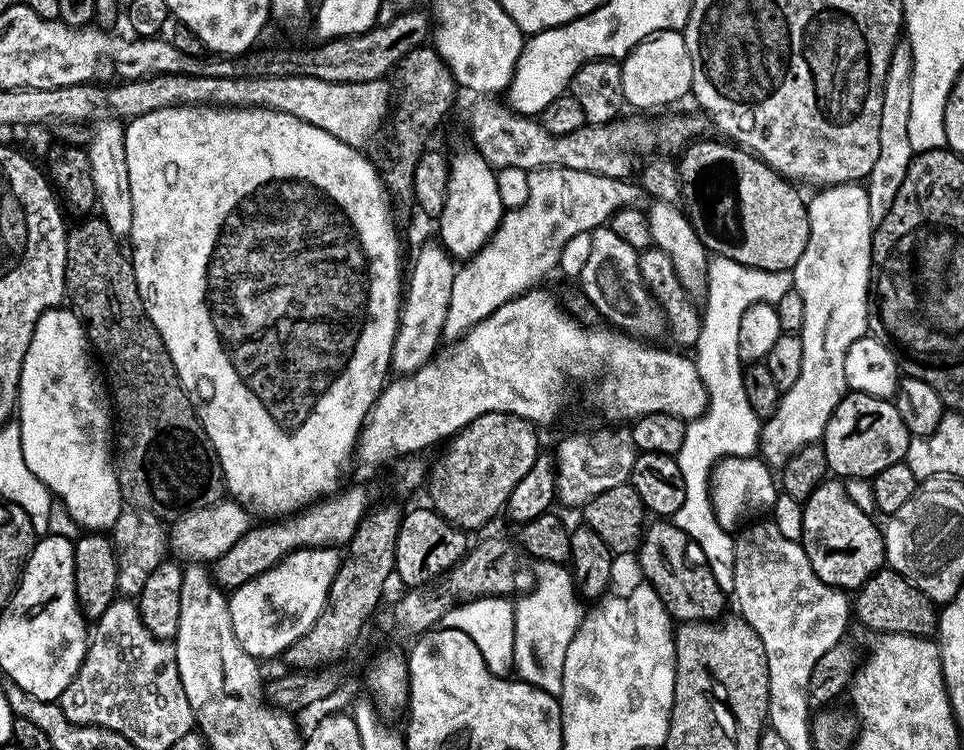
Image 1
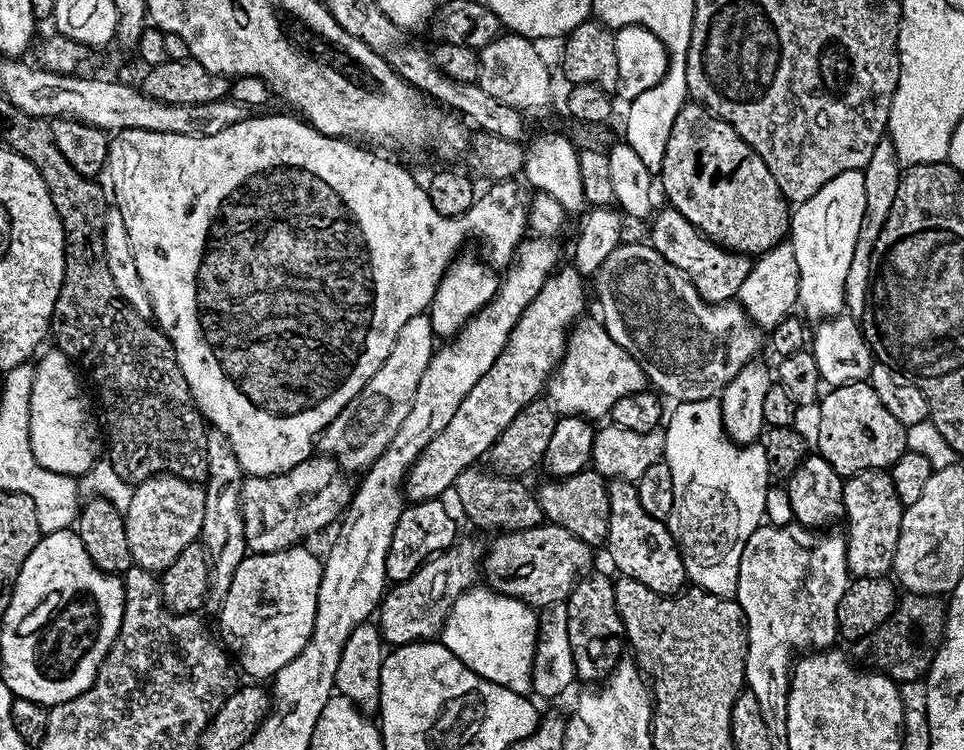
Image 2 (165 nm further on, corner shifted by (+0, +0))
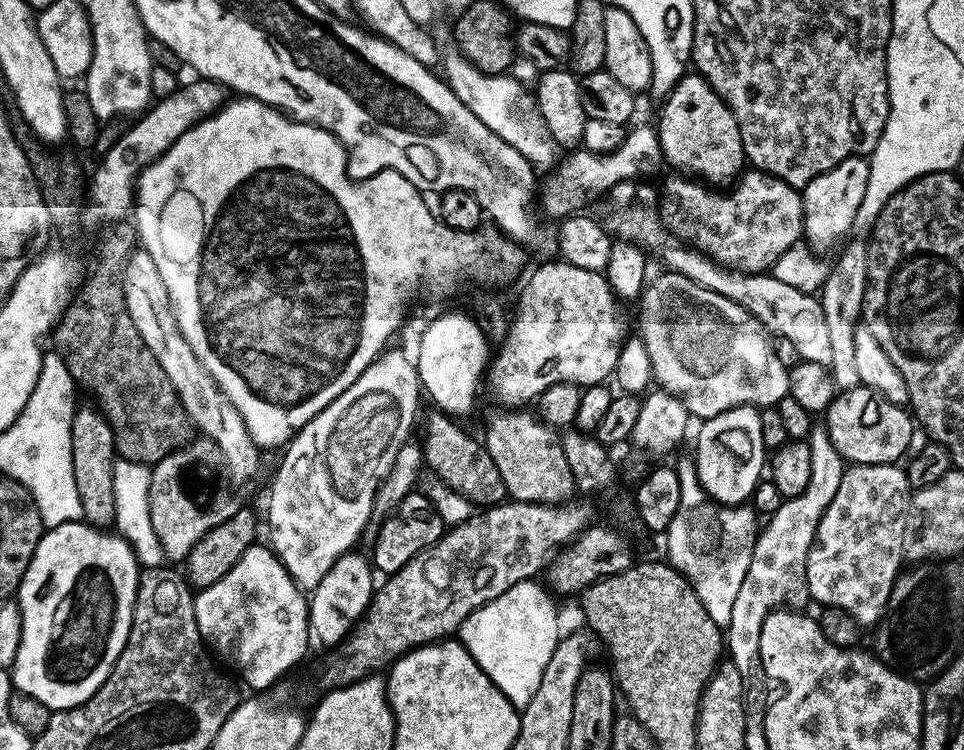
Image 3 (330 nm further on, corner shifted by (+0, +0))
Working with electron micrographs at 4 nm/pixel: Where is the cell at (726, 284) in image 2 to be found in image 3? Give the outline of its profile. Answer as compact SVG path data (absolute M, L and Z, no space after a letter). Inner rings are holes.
M745 171L731 190L713 190L687 174L668 175L672 176L663 177L664 192L672 200L664 200L658 207L660 220L675 239L703 252L720 267L732 272L764 274L790 246L801 243L803 195L768 172Z

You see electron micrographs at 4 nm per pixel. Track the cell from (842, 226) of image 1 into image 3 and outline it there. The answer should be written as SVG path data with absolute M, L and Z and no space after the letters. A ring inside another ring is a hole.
M851 156L838 162L838 166L823 172L818 178L814 178L802 189L804 198L803 239L809 248L813 250L832 248L836 243L839 245L849 235L848 231L853 231L858 206L862 206L862 198L866 194L866 182L869 178L868 160L862 156Z

